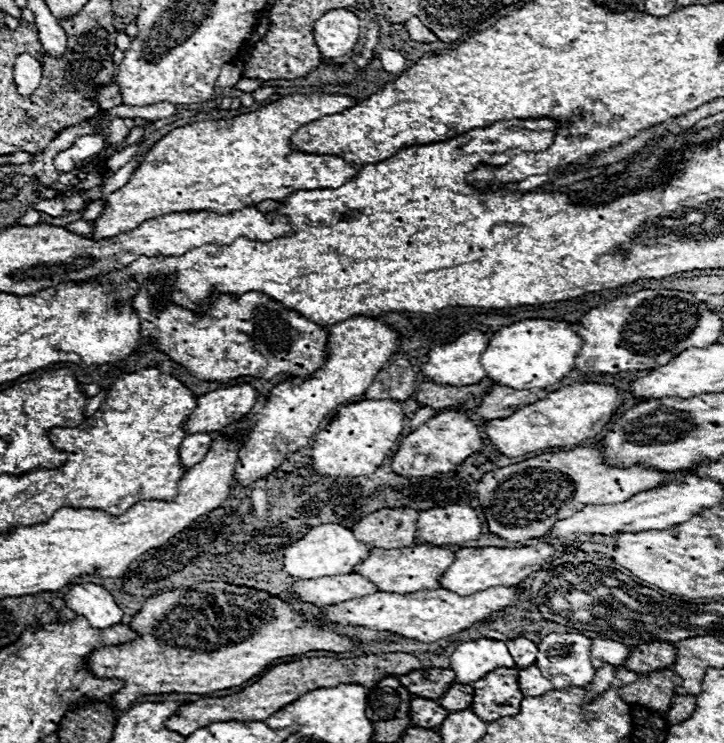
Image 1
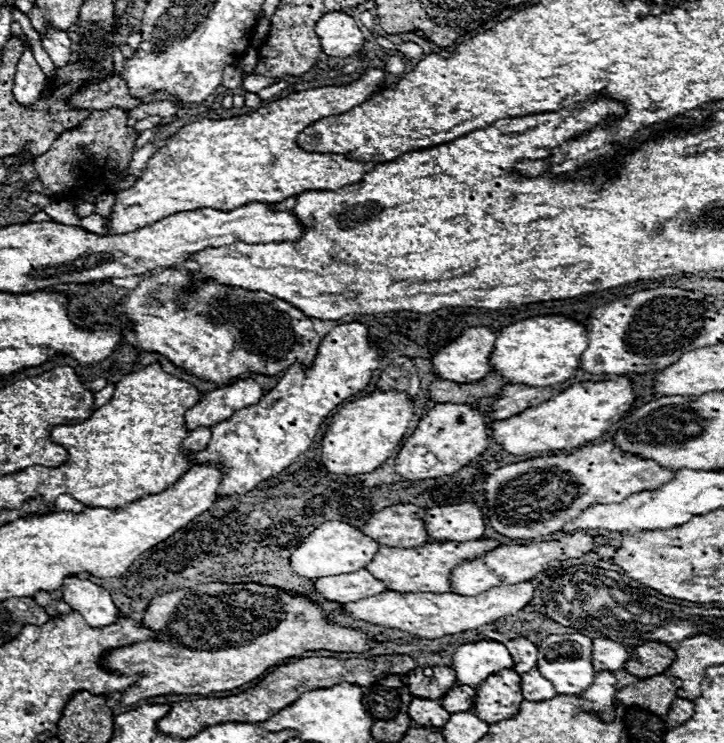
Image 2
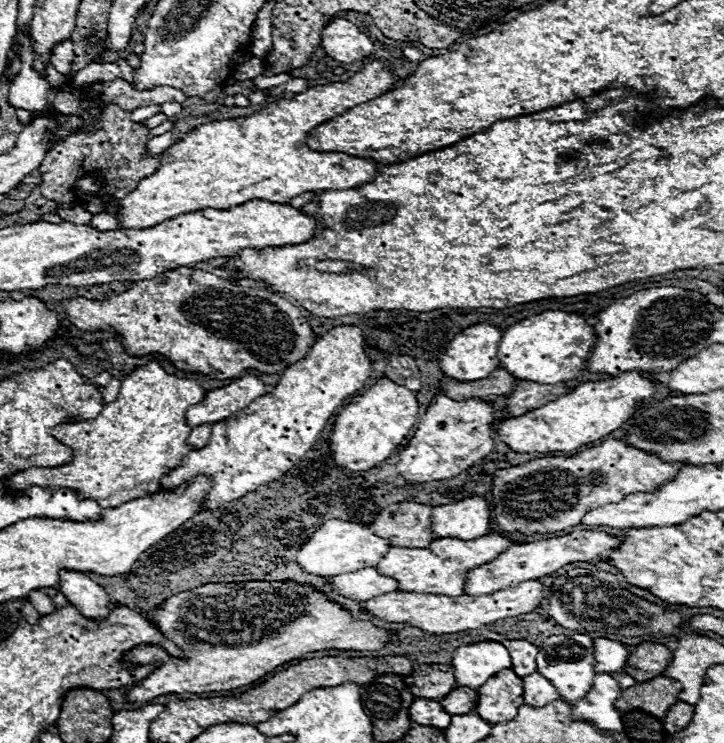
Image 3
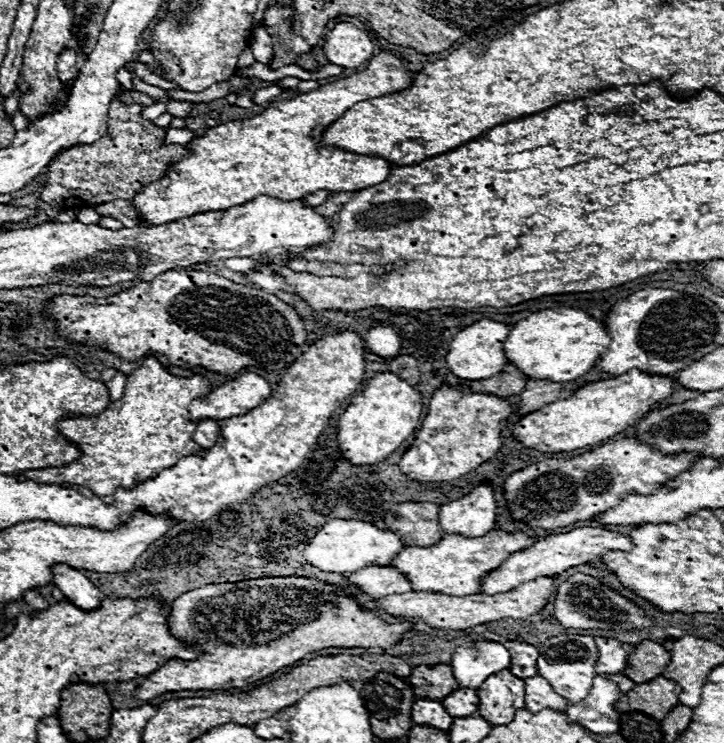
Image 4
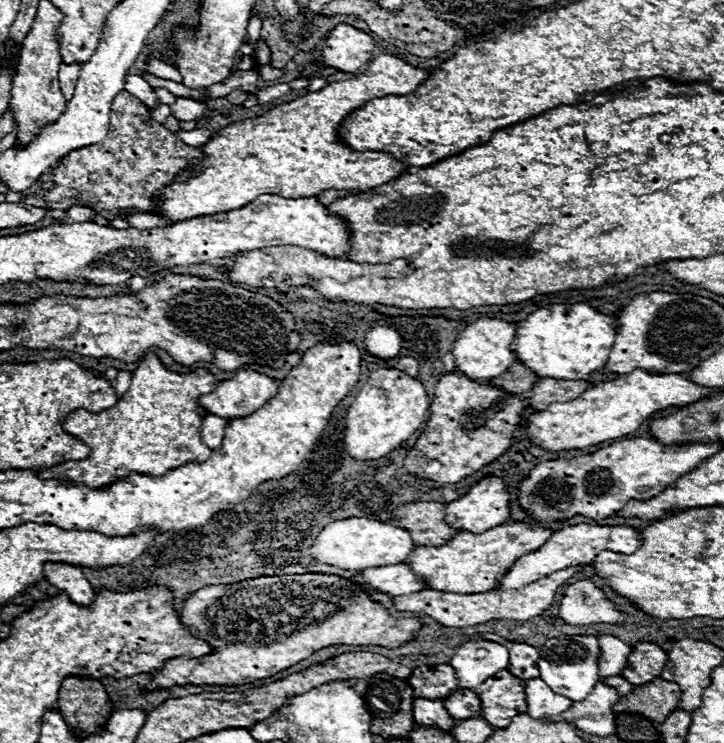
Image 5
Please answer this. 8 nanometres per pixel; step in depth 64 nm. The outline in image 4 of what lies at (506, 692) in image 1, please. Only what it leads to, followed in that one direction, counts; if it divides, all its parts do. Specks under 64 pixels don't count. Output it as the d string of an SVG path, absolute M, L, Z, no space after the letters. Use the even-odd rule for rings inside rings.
M510 670L490 676L476 688L480 706L478 714L494 726L512 722L514 714L524 708L524 680L516 678Z

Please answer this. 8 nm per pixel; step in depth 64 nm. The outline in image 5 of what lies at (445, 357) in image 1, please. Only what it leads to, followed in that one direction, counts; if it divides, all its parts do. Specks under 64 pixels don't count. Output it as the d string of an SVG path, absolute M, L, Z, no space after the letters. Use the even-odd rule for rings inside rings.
M480 318L474 324L466 326L452 348L456 370L464 372L472 380L490 380L500 376L506 368L510 368L510 364L516 362L516 356L510 350L514 334L516 334L516 324L496 318Z

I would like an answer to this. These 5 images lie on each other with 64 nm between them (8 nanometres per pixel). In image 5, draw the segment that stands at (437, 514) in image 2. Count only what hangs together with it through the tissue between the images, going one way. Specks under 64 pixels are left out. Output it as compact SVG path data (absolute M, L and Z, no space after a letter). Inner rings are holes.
M484 478L472 486L464 498L446 504L444 520L460 532L482 534L508 520L508 498L500 478Z

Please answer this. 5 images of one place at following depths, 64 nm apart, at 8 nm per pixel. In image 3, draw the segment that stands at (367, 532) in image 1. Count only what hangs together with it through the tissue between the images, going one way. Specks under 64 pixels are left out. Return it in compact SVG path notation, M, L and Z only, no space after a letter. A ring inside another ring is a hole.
M400 502L384 508L370 524L370 528L376 536L386 538L394 546L420 548L436 540L436 536L432 536L430 514L432 506Z

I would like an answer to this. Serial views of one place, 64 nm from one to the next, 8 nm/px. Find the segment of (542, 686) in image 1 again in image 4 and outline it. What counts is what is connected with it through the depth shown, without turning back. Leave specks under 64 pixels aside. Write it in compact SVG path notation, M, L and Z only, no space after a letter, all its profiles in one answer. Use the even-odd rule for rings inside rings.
M532 676L524 680L526 684L526 708L530 712L540 712L544 708L566 708L568 702L554 692L554 688L542 676Z

